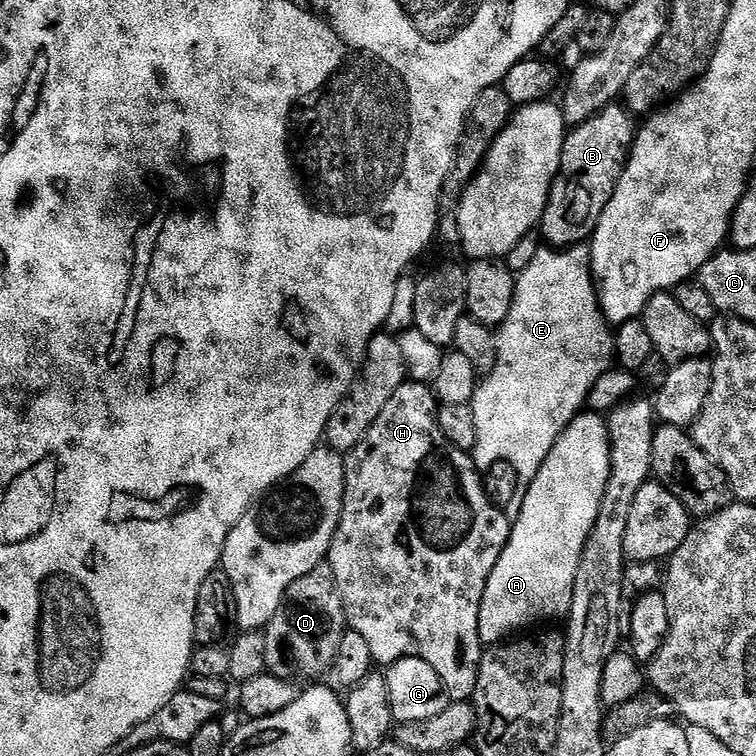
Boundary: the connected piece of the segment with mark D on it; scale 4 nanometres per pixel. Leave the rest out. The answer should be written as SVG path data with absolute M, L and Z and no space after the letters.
M325 562L314 570L310 570L310 574L302 574L302 578L294 581L282 598L282 606L278 606L274 618L270 618L270 622L264 625L262 631L266 642L267 675L293 682L301 682L300 680L316 682L319 681L316 680L319 676L327 677L346 631L344 607L342 606L342 598L338 594L338 586L332 567Z

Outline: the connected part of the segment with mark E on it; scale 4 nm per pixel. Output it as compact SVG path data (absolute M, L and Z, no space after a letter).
M587 243L575 244L573 248L561 248L559 250L551 246L542 246L538 254L534 254L534 262L526 266L524 272L519 273L516 282L514 302L510 306L510 314L503 324L499 325L497 335L497 364L491 373L485 375L476 385L476 393L472 395L472 413L474 414L474 426L476 427L476 447L474 459L477 469L487 470L494 464L501 462L509 464L518 474L518 482L521 486L531 484L536 472L546 462L554 442L559 438L566 426L587 405L591 388L598 382L598 378L604 372L611 369L614 364L614 332L607 320L604 319L604 311L600 309L600 297L596 294L596 281L592 278L592 254Z

